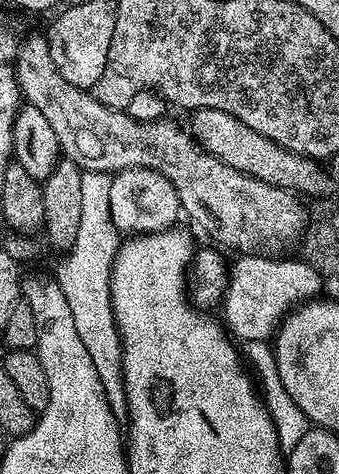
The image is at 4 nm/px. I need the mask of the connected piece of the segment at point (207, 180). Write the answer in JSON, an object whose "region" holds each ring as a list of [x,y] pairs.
{"region":[[[45,35],[30,36],[21,41],[16,61],[18,85],[22,90],[25,103],[36,106],[44,118],[52,125],[56,133],[56,142],[60,142],[62,156],[76,162],[83,172],[109,172],[117,174],[125,168],[151,168],[176,186],[178,202],[183,213],[186,212],[211,236],[219,245],[235,244],[240,250],[270,250],[266,248],[286,248],[289,244],[297,245],[307,231],[306,208],[299,197],[292,191],[269,185],[268,182],[250,177],[240,170],[226,165],[218,157],[208,153],[198,144],[185,127],[173,124],[170,118],[154,121],[136,121],[126,110],[110,108],[101,100],[97,100],[87,89],[72,86],[60,70],[56,70],[56,62],[52,62],[50,44]]]}

